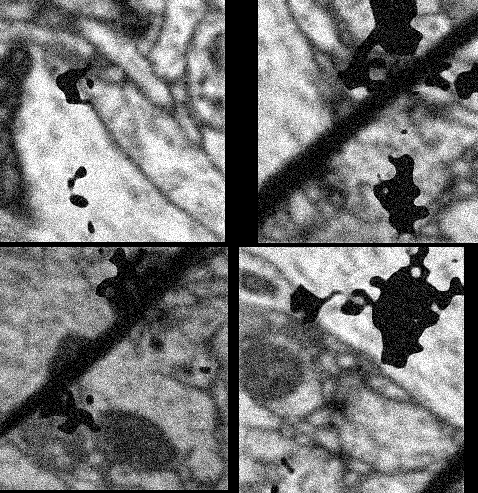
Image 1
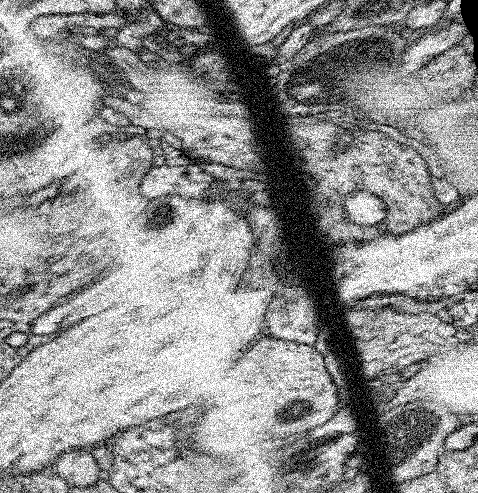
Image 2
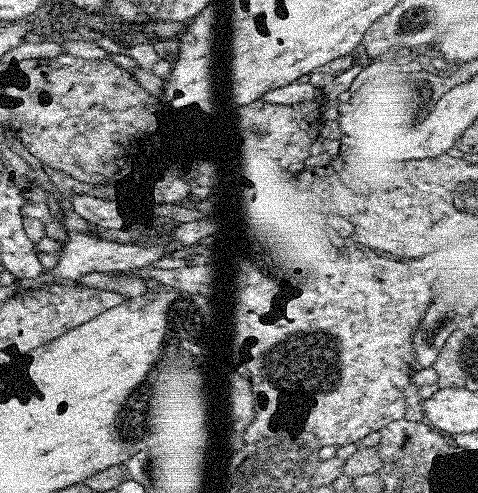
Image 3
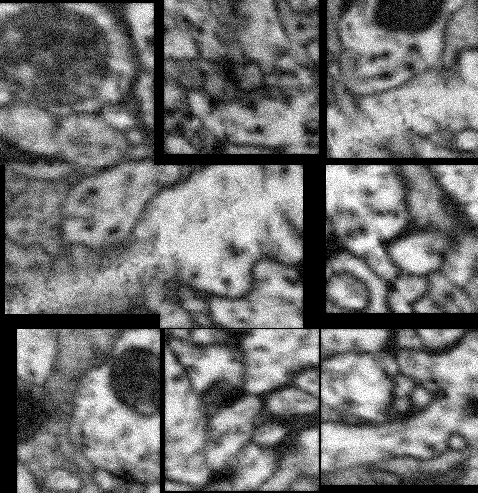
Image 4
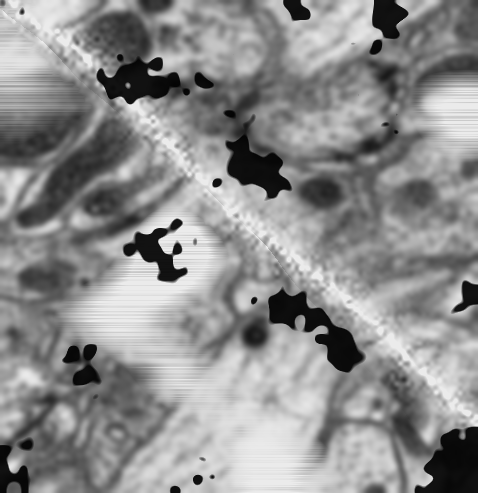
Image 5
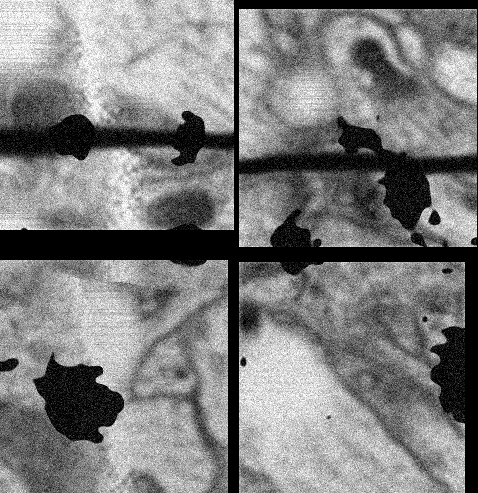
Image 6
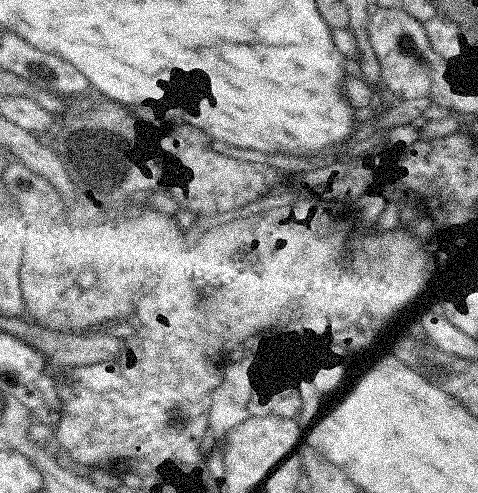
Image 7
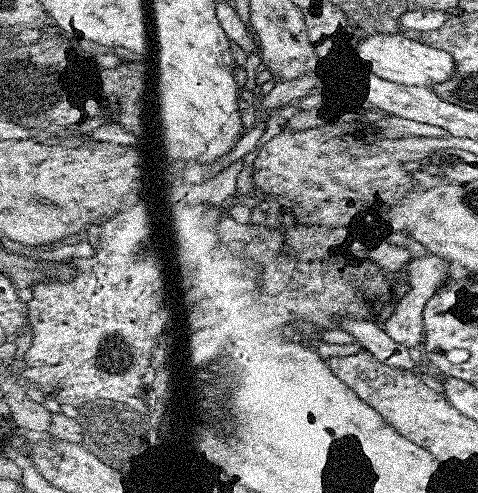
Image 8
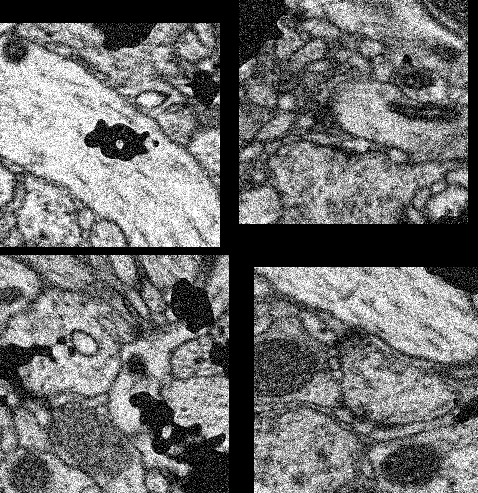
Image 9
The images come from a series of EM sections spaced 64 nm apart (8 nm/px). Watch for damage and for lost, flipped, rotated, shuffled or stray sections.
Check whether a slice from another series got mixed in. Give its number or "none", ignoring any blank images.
4

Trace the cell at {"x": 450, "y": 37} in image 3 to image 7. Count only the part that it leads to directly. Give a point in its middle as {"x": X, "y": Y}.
{"x": 24, "y": 113}

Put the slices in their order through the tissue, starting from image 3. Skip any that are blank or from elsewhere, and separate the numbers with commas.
3, 1, 8, 7, 6, 9, 2, 5

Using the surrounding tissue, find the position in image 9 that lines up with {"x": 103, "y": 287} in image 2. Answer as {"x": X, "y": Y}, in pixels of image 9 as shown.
{"x": 76, "y": 70}

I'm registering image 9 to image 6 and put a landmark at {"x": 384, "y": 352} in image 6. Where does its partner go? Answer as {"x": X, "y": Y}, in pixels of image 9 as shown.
{"x": 174, "y": 76}

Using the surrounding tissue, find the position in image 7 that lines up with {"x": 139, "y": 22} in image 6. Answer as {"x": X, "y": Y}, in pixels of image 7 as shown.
{"x": 154, "y": 41}

